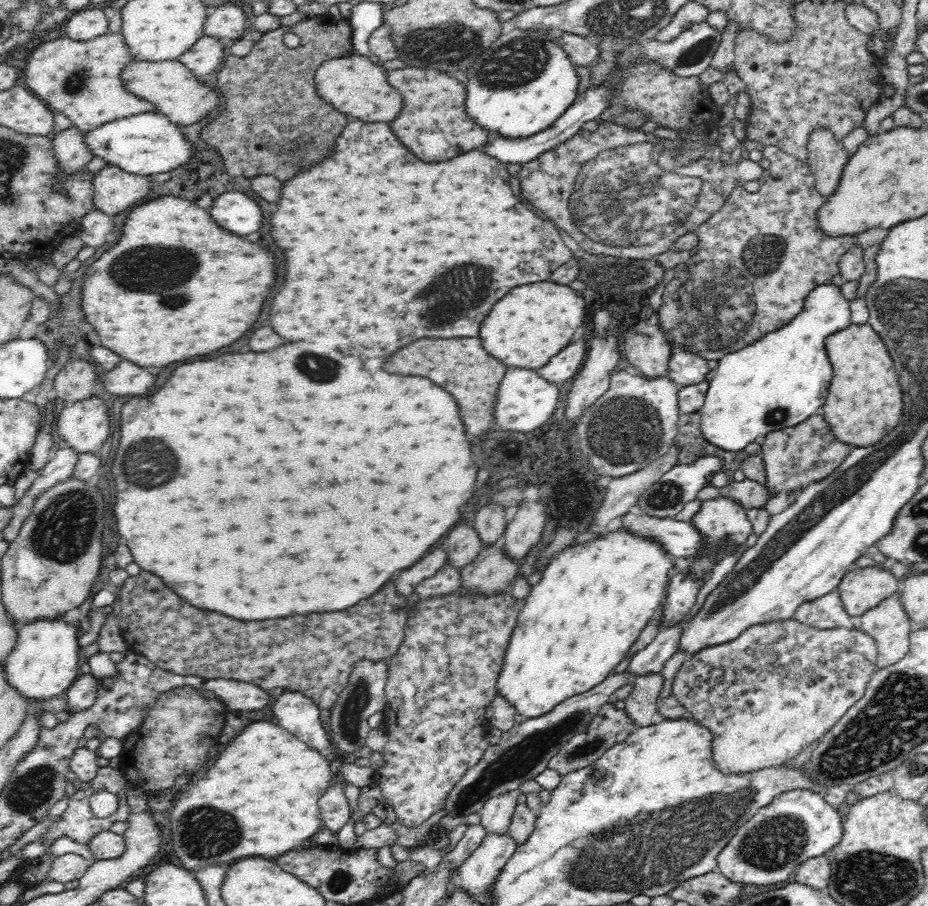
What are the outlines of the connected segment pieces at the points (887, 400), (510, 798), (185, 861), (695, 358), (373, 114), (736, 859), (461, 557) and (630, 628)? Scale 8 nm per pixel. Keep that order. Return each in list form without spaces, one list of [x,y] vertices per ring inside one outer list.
[[[851,323],[848,328],[828,336],[825,347],[834,376],[822,416],[843,444],[856,448],[875,447],[898,426],[902,416],[902,390],[886,346],[869,323]]]
[[[508,791],[489,798],[481,804],[479,812],[481,814],[481,825],[490,835],[505,835],[509,832],[515,811],[517,791]]]
[[[254,722],[226,746],[198,784],[190,782],[190,786],[187,784],[176,794],[170,814],[174,854],[184,868],[192,871],[192,868],[203,869],[244,856],[268,856],[274,860],[292,849],[300,849],[305,840],[324,828],[318,800],[328,790],[330,778],[330,764],[316,750],[302,744],[279,725]]]
[[[674,350],[668,363],[666,375],[676,384],[684,387],[702,382],[708,378],[711,371],[708,367],[708,360],[700,355]]]
[[[351,53],[346,57],[327,60],[316,70],[317,93],[340,112],[354,116],[352,119],[392,122],[402,110],[402,96],[388,84],[388,71],[383,62],[363,54]]]
[[[811,788],[790,790],[775,796],[768,806],[759,811],[746,824],[736,830],[717,858],[716,870],[734,882],[742,884],[774,885],[788,880],[788,876],[799,864],[810,858],[825,855],[832,850],[844,834],[842,817],[834,805],[824,799],[824,791],[814,792]]]
[[[466,524],[456,526],[452,532],[448,532],[448,536],[442,542],[442,548],[448,558],[446,564],[458,571],[472,564],[483,547],[478,533]]]
[[[619,529],[615,533],[609,533],[605,536],[594,535],[596,540],[578,544],[578,546],[568,547],[561,553],[557,553],[550,564],[544,571],[542,580],[532,587],[530,594],[525,598],[522,609],[519,610],[516,626],[511,632],[508,646],[502,658],[502,668],[496,678],[496,692],[502,695],[514,709],[516,714],[525,716],[526,719],[538,718],[556,708],[557,704],[563,703],[564,700],[571,696],[588,692],[591,688],[598,686],[608,675],[614,672],[614,669],[627,656],[630,647],[636,642],[644,627],[650,622],[652,616],[662,603],[667,592],[668,577],[666,572],[673,567],[670,556],[665,552],[658,543],[636,537],[626,531]]]

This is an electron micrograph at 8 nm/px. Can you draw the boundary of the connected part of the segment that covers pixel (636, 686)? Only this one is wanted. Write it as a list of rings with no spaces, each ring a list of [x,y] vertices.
[[[661,672],[634,676],[631,692],[625,698],[625,712],[638,727],[651,726],[663,720],[658,714],[658,697],[663,686]]]

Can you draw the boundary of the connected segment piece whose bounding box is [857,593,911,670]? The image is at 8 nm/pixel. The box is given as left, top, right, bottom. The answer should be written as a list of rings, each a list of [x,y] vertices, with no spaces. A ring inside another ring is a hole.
[[[900,593],[890,596],[889,599],[883,600],[878,606],[867,610],[857,619],[860,631],[870,635],[877,644],[878,670],[902,660],[909,649],[910,619],[900,602],[900,596]]]

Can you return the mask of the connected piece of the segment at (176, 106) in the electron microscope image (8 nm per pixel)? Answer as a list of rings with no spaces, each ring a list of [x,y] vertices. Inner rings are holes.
[[[178,59],[160,62],[132,61],[123,70],[122,77],[123,85],[132,94],[152,103],[156,113],[165,114],[180,126],[200,122],[221,103],[222,96],[217,89],[212,89],[200,81],[198,76]]]

